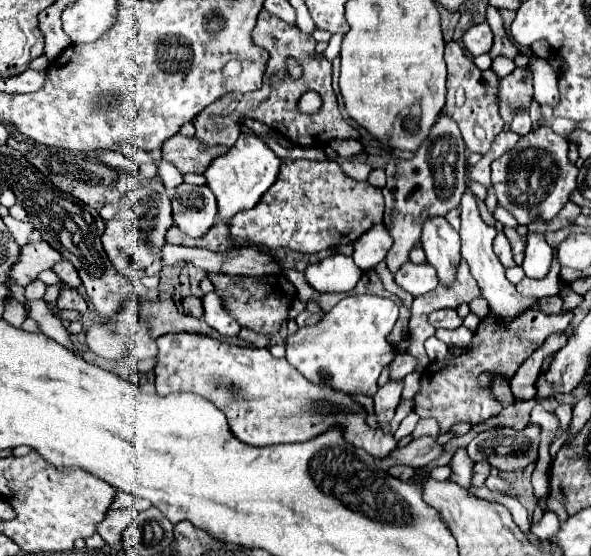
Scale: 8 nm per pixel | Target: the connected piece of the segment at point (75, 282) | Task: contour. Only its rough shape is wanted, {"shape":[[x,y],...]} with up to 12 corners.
{"shape":[[71,262],[55,264],[53,272],[65,284],[79,288],[79,278]]}

